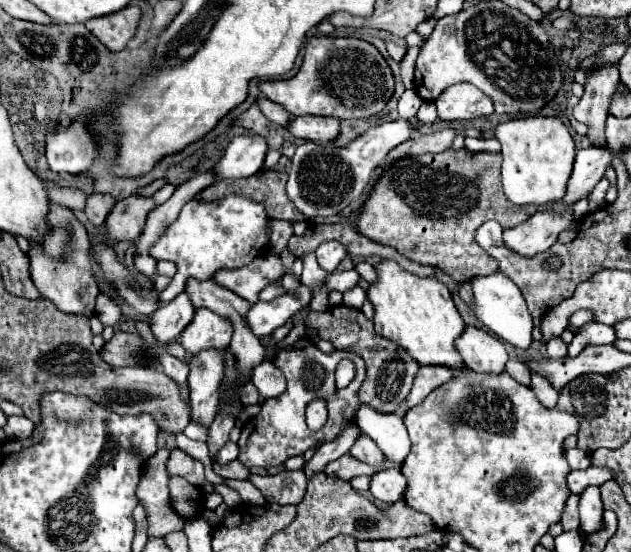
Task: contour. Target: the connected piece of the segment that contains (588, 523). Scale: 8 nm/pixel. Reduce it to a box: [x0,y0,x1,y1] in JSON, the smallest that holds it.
[579,487,603,535]

